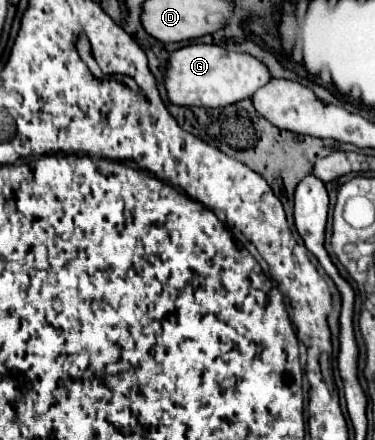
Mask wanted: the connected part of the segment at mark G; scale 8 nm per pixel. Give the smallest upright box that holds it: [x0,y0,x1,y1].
[165,43,271,109]

